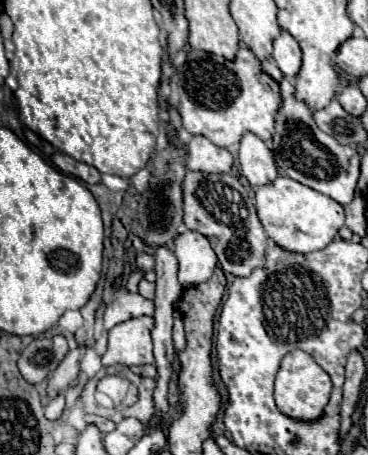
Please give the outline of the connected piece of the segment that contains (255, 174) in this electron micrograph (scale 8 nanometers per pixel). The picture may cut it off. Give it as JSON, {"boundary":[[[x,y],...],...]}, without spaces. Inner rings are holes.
{"boundary":[[[244,133],[238,151],[238,163],[242,175],[250,181],[250,185],[268,185],[278,177],[278,167],[274,161],[272,149],[260,141],[254,133]]]}

